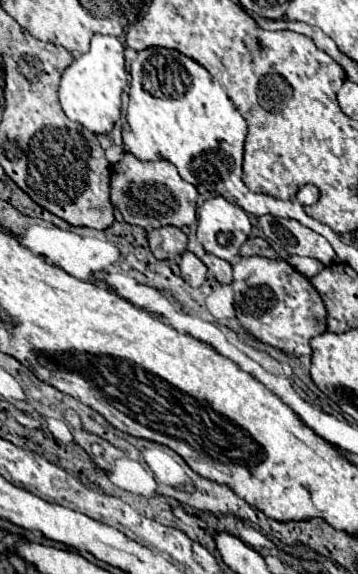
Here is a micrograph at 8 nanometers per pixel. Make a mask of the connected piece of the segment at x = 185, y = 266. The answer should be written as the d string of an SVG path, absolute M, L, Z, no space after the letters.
M184 252L178 258L178 266L182 272L182 278L190 284L190 286L202 286L206 282L206 266L202 264L202 260L198 260L192 252Z

